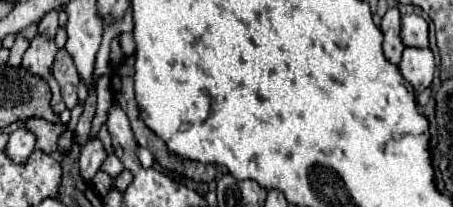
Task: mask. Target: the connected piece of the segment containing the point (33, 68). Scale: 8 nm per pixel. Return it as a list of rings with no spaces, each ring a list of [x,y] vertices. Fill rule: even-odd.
[[[37,34],[33,40],[31,40],[31,46],[27,48],[27,52],[23,54],[23,68],[45,78],[49,82],[49,88],[53,92],[53,98],[51,98],[51,106],[57,114],[61,114],[65,110],[65,102],[61,98],[61,90],[59,90],[59,84],[57,80],[53,78],[53,58],[57,54],[57,46],[51,38],[45,38],[41,34]]]

